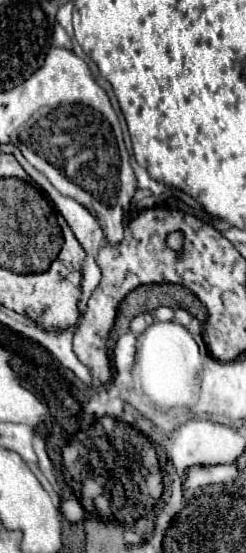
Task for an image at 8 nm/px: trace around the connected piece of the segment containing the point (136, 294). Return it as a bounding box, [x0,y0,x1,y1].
[113,285,207,339]

